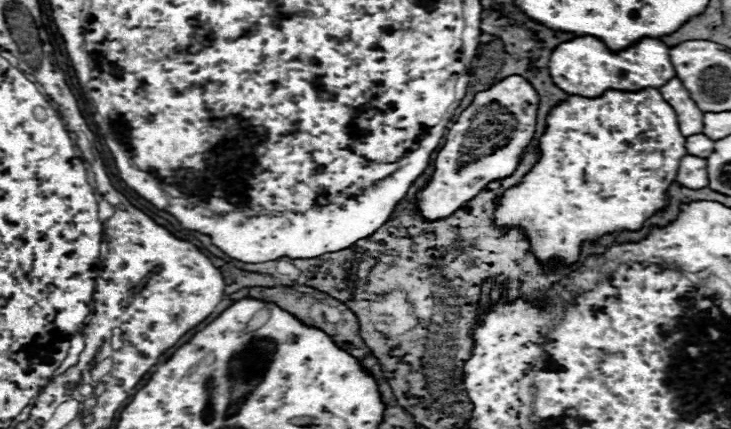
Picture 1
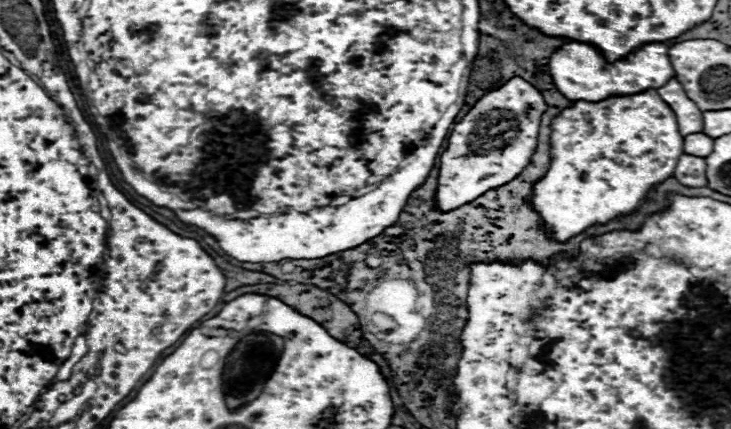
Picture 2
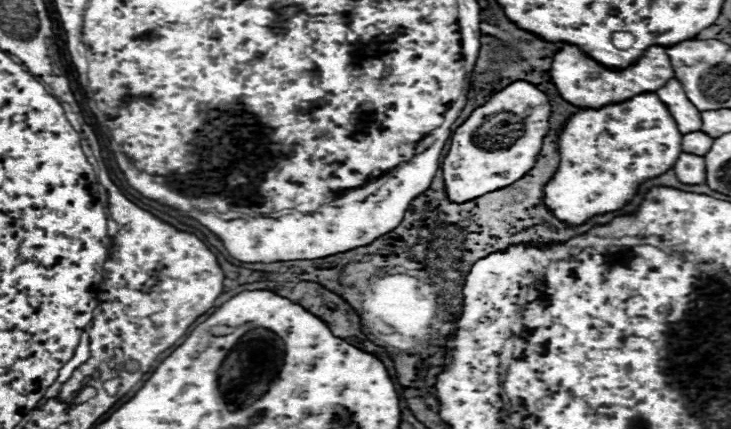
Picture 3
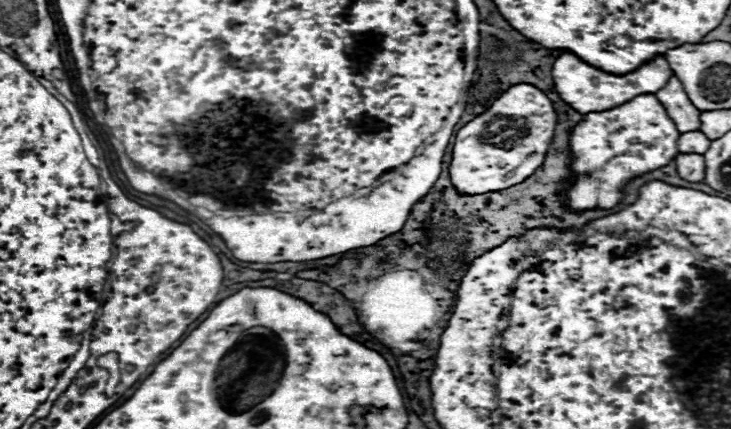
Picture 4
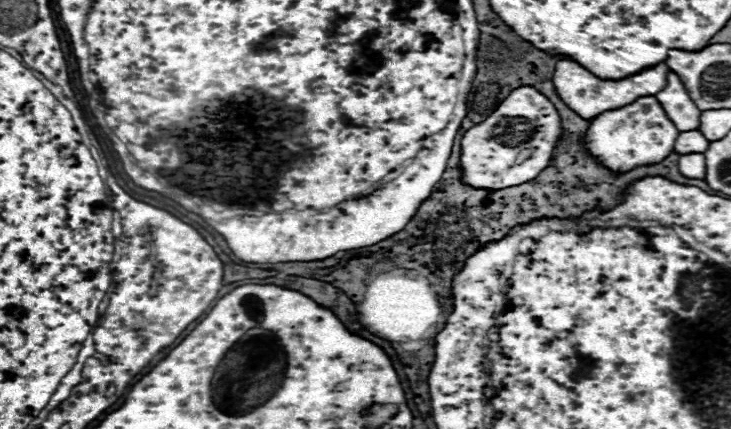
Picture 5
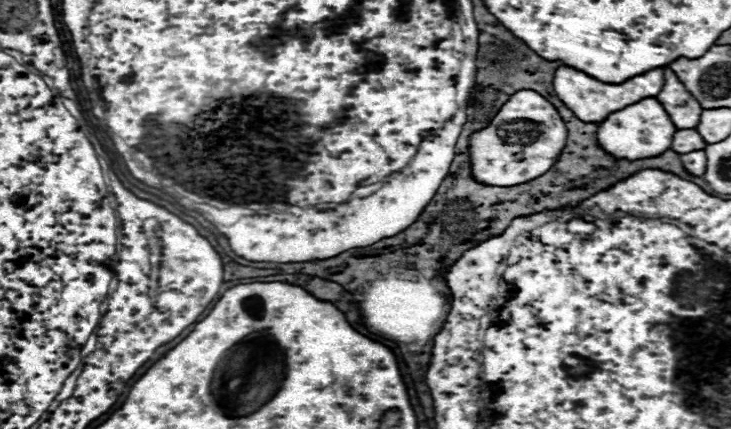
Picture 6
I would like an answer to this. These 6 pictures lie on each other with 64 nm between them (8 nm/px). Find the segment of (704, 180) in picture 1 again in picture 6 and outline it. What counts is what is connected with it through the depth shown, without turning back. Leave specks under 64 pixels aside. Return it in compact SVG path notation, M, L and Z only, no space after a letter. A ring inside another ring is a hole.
M694 150L694 152L688 152L688 154L680 154L680 160L690 174L704 176L704 170L706 170L706 152L704 150Z

